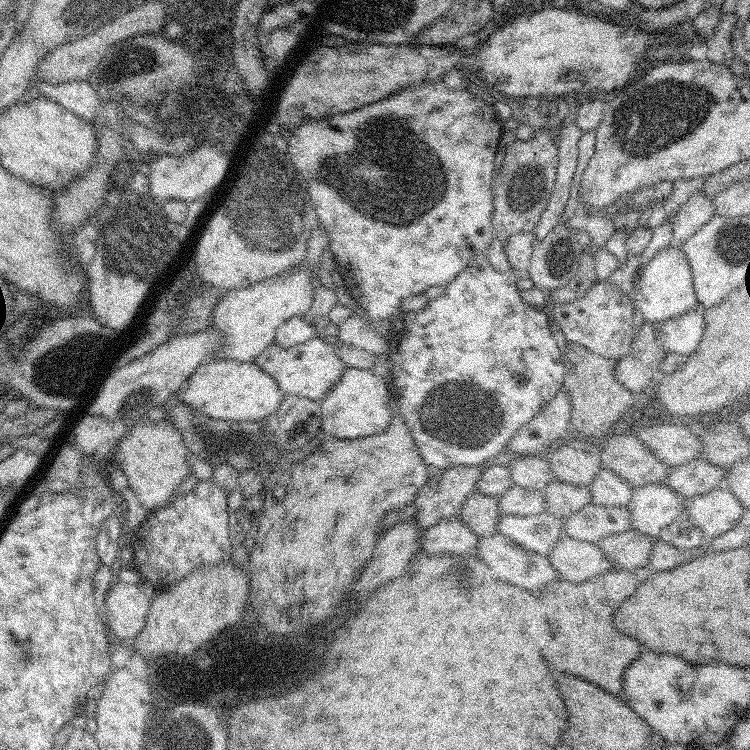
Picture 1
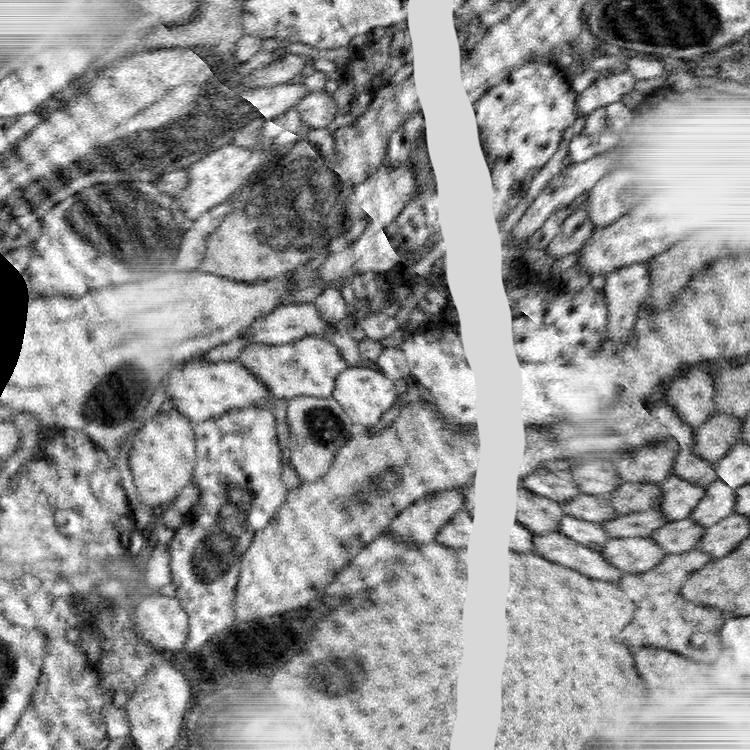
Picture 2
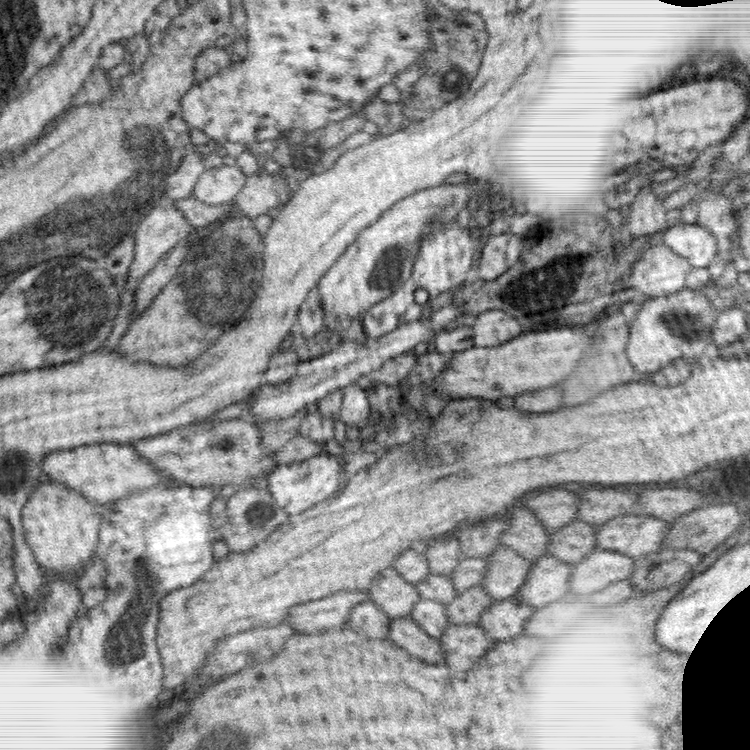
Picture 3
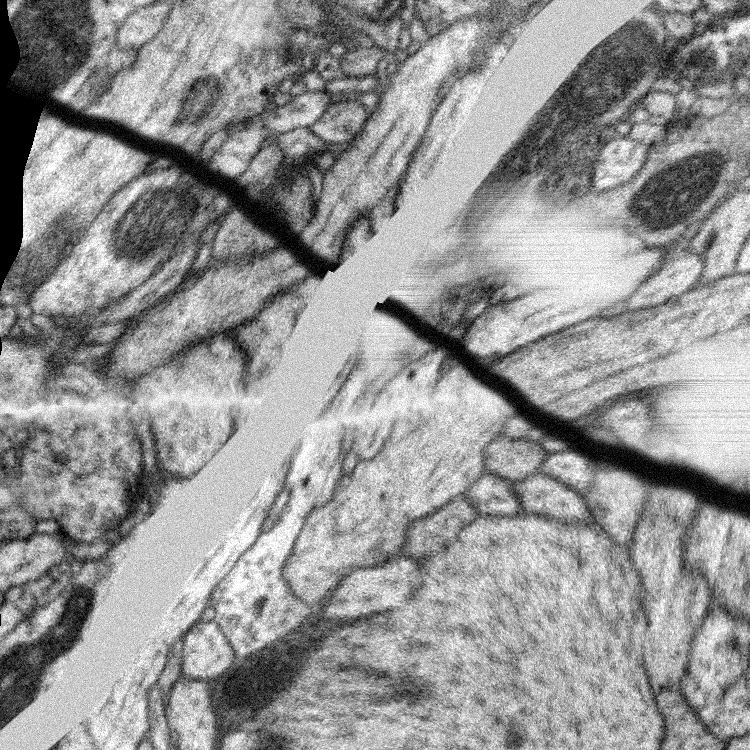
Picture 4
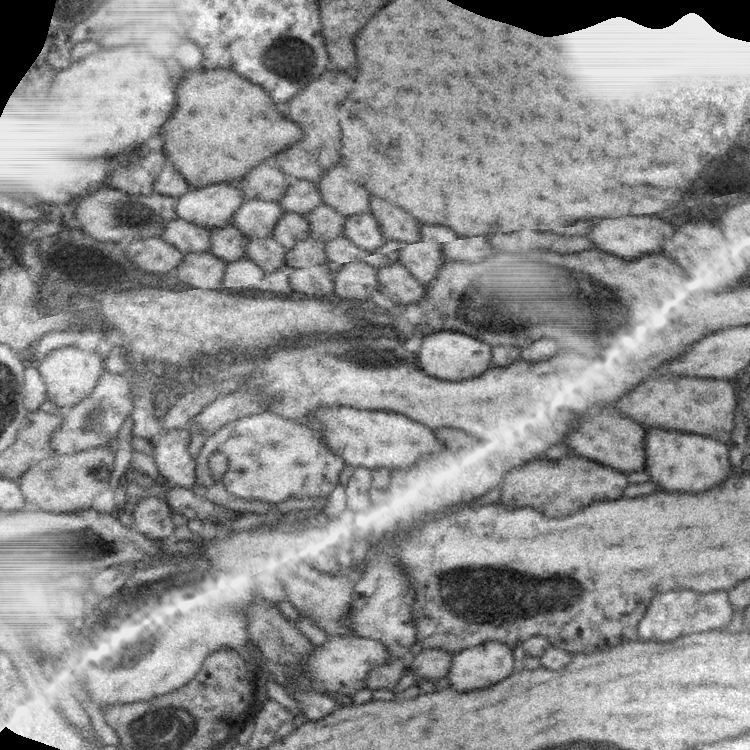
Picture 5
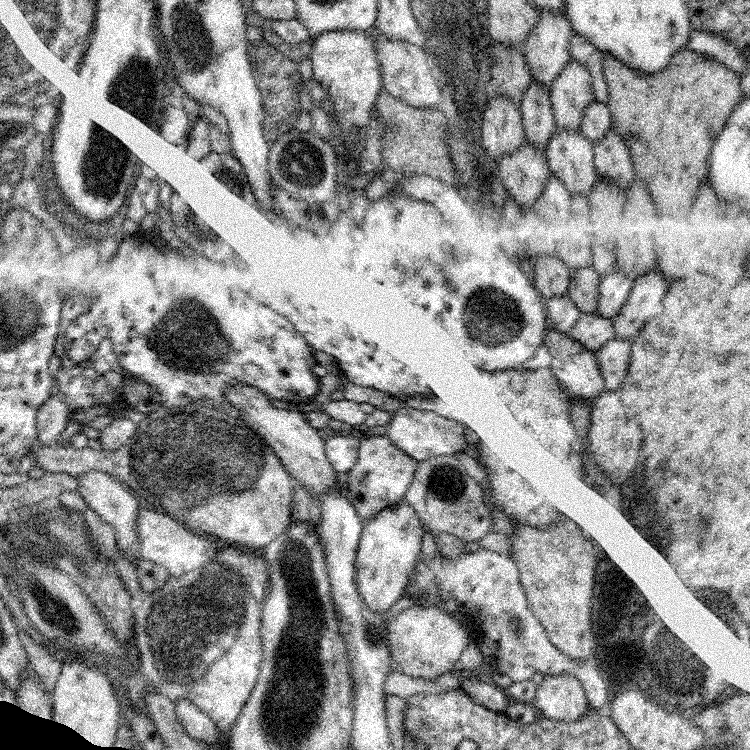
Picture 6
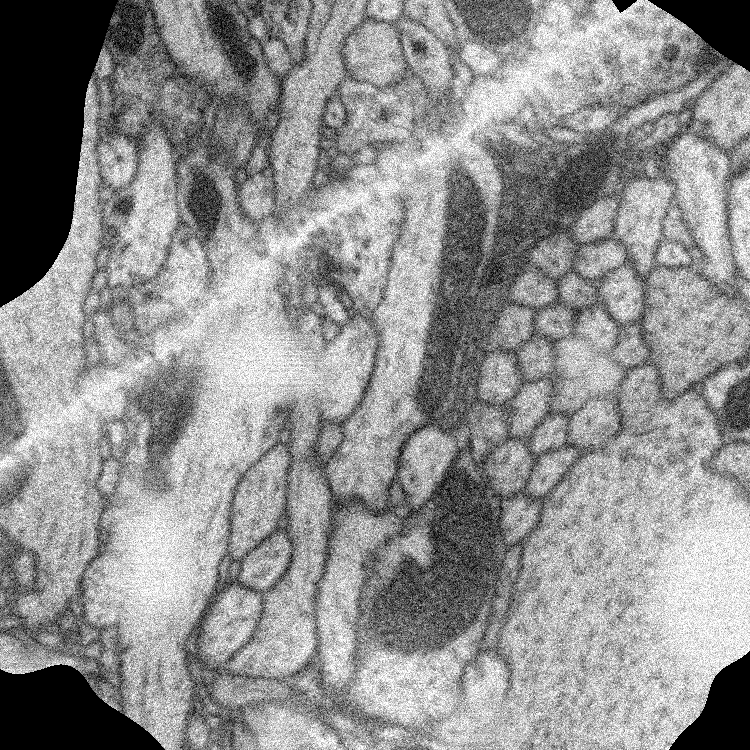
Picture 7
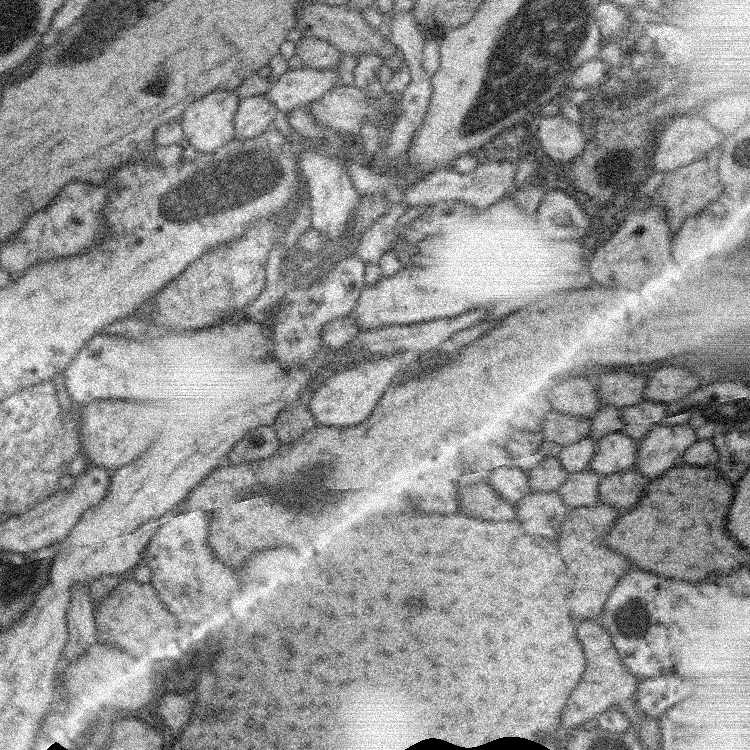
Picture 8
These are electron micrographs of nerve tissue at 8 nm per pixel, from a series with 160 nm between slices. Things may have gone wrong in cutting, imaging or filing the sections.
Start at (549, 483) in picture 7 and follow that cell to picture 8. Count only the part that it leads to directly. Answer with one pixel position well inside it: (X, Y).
(481, 501)

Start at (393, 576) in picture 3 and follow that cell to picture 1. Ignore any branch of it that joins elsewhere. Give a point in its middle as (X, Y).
(480, 512)

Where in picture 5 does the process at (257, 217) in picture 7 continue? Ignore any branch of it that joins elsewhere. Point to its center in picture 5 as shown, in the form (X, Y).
(326, 599)

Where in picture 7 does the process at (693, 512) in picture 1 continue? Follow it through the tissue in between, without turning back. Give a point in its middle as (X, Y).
(623, 292)

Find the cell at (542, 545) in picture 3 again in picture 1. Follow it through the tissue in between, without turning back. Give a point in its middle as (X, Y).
(629, 458)

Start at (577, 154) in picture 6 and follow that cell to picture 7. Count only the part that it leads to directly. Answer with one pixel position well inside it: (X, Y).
(596, 324)

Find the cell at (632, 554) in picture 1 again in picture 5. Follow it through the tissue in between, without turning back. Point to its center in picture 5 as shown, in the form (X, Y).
(302, 195)

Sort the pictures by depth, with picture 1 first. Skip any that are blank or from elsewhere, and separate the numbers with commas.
1, 6, 2, 3, 4, 8, 5, 7

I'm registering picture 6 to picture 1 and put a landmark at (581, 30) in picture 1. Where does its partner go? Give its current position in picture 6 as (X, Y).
(67, 131)

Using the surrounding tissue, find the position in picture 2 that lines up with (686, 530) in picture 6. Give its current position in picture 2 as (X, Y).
(337, 661)

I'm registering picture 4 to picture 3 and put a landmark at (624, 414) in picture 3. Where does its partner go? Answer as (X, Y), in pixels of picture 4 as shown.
(721, 307)

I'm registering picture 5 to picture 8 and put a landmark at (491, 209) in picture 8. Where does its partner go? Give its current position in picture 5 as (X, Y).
(247, 487)

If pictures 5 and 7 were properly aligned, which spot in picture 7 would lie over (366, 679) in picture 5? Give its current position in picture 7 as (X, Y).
(118, 284)

